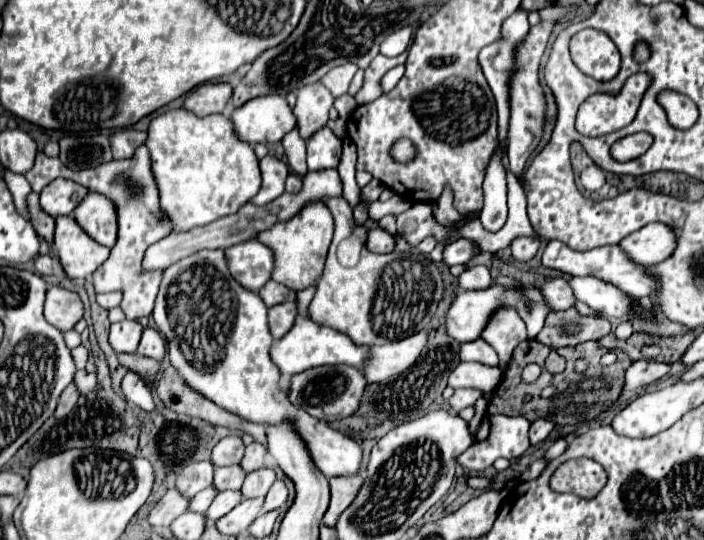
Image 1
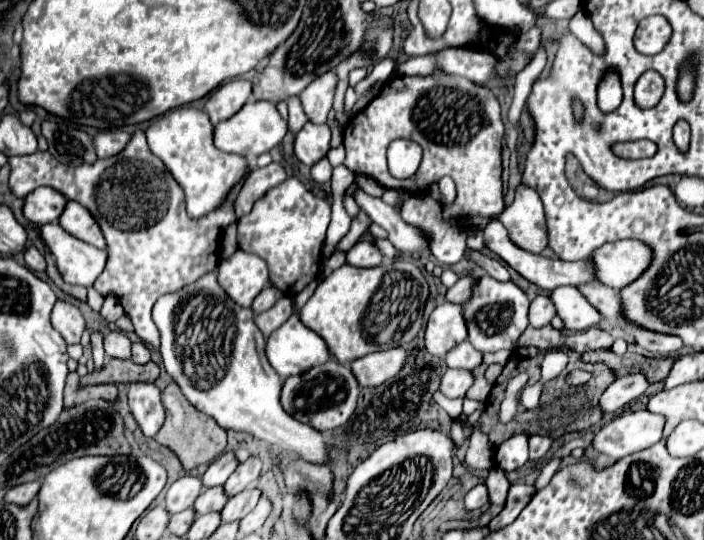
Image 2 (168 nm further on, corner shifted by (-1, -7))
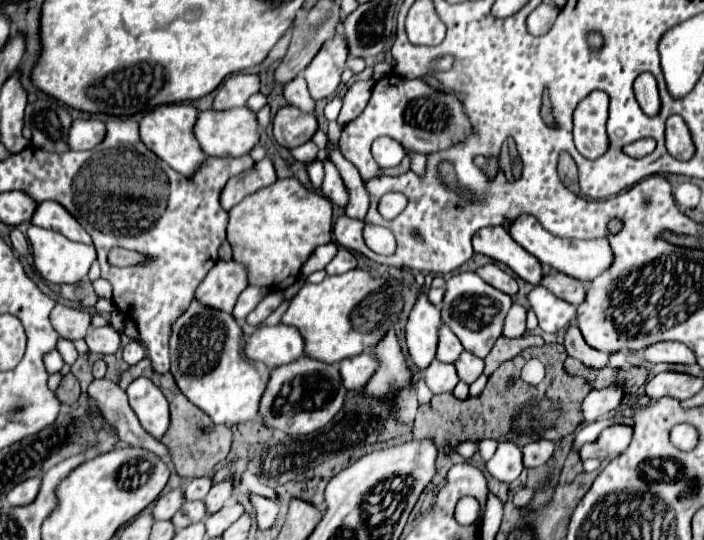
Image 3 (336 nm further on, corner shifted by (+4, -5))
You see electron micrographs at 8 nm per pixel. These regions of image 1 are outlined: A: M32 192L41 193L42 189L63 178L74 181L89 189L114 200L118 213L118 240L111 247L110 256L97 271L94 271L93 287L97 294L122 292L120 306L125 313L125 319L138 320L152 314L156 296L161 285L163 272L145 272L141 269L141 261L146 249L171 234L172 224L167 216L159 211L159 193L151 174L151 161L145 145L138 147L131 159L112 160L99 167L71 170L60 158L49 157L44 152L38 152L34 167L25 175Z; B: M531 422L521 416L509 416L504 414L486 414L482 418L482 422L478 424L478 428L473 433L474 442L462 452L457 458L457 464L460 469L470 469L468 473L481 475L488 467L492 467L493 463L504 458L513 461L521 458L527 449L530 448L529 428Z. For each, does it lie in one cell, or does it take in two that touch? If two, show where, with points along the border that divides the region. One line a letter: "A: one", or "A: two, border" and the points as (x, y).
A: one
B: one

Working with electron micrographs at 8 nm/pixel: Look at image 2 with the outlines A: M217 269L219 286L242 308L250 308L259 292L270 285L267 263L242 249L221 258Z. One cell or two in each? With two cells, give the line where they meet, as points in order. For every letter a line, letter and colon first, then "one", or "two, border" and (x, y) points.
A: one

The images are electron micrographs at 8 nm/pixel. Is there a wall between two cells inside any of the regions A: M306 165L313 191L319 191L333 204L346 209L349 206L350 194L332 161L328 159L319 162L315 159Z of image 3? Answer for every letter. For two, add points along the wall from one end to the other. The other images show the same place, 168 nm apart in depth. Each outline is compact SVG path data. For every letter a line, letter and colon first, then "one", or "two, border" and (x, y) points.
A: two, border (323, 162), (322, 170), (324, 172), (320, 191)

